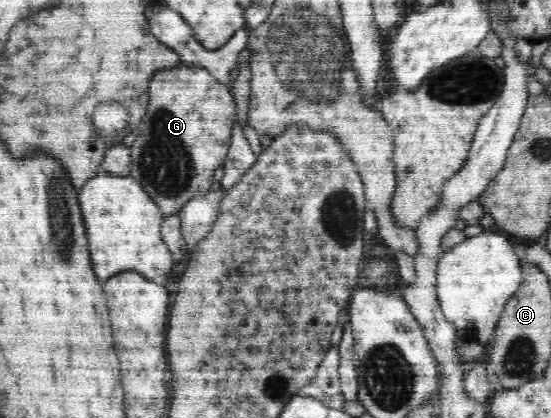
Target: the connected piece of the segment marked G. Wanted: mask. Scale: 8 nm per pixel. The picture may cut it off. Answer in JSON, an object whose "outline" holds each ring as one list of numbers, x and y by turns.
{"outline":[[183,64,173,70,159,71,148,84,148,107,132,150,132,170,129,173,138,180,155,204,159,204,163,216,179,215,192,198,208,195,213,184,213,172,223,167,235,124,235,99,227,85,219,83,207,68]]}

